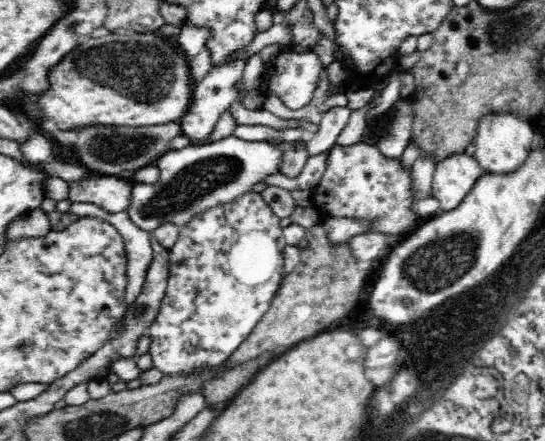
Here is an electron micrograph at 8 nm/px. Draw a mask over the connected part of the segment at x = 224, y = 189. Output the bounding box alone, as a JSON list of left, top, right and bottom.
[127,136,297,231]

